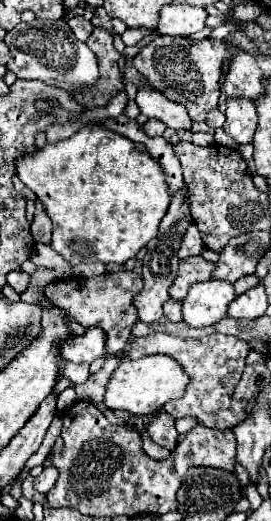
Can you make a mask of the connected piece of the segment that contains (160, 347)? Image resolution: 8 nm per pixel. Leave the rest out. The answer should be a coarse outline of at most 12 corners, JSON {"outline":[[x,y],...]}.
{"outline":[[149,334],[127,358],[167,354],[189,376],[163,410],[225,430],[247,416],[233,398],[249,354],[225,334]]}

